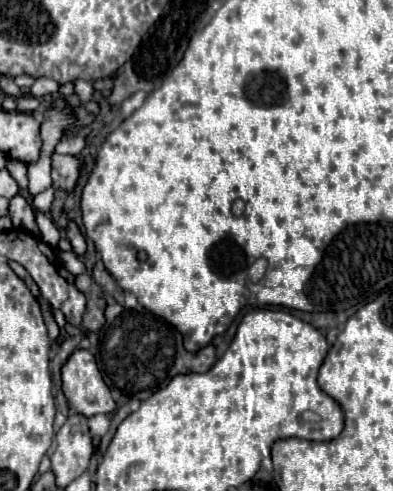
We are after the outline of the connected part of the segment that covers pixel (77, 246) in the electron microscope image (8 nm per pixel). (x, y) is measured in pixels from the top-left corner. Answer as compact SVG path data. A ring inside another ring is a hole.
M74 220L68 222L68 226L66 226L66 236L68 236L70 244L72 244L72 250L74 250L78 256L86 252L86 240L84 240L84 236L82 236L82 232L80 232L80 228L78 228L78 224L76 224Z

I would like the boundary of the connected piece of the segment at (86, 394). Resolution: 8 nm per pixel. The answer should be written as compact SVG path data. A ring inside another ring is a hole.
M74 350L64 362L62 390L70 406L86 418L94 414L110 414L116 408L110 388L102 380L98 364L88 350Z

